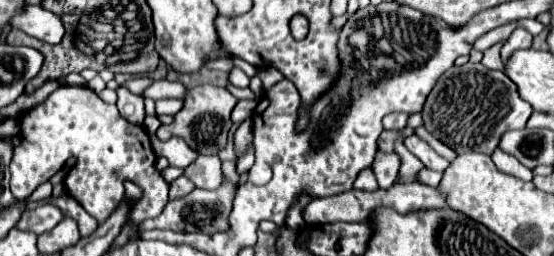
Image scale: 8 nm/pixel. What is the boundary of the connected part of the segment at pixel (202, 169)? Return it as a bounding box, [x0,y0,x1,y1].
[185,156,223,190]

